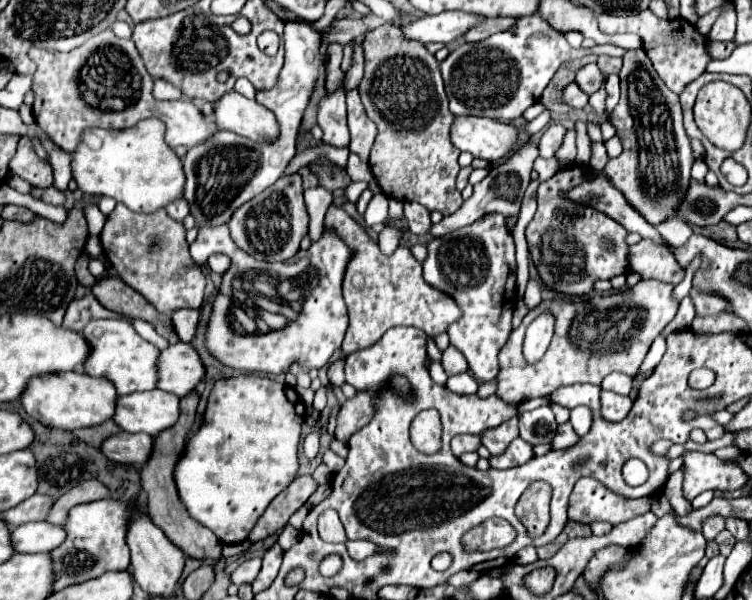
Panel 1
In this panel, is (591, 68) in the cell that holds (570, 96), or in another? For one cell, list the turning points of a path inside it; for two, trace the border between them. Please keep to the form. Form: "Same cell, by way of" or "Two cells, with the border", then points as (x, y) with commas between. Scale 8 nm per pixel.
Two cells, with the border (574, 82), (577, 83), (577, 85), (579, 85), (579, 87), (585, 93), (590, 94)

